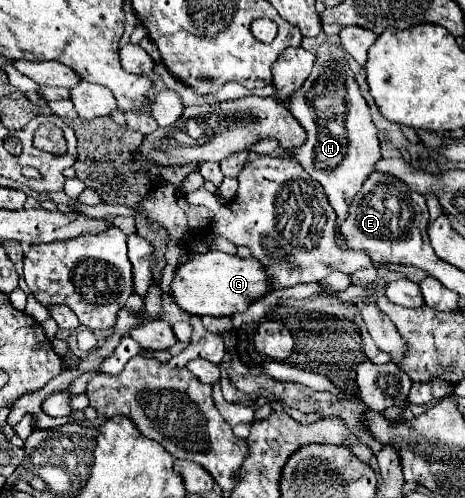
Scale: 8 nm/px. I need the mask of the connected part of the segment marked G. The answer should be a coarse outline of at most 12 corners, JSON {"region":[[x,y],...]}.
{"region":[[193,254],[171,294],[199,316],[245,312],[267,292],[259,260]]}

